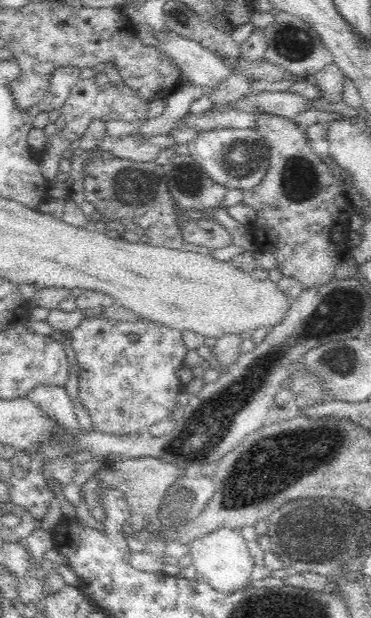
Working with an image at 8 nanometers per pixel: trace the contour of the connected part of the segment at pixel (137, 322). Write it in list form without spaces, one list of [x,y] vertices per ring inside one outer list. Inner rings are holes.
[[[94,312],[90,313],[89,318],[80,319],[77,328],[70,332],[70,340],[70,346],[75,351],[74,357],[76,360],[79,381],[79,401],[81,405],[87,409],[93,428],[113,436],[136,435],[143,429],[148,429],[149,426],[153,426],[154,424],[161,422],[164,418],[171,417],[173,411],[177,409],[179,396],[182,394],[184,389],[181,385],[181,381],[179,381],[179,377],[177,376],[177,369],[184,367],[184,358],[189,350],[183,341],[183,334],[181,332],[142,317],[139,318],[136,316],[136,318],[131,321],[119,321],[106,318],[101,312]],[[130,335],[137,336],[137,340],[131,341]]]

